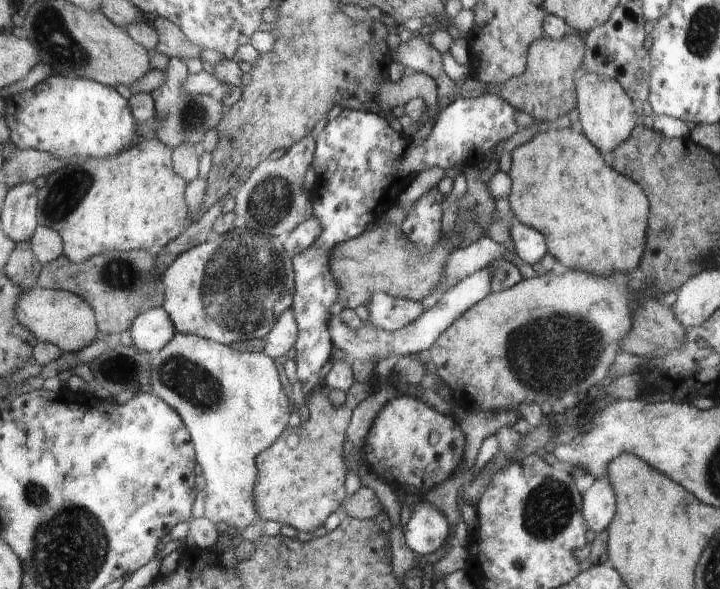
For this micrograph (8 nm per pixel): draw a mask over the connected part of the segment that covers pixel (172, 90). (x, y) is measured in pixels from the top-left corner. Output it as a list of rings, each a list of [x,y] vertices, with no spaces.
[[[171,58],[164,71],[166,72],[164,83],[151,92],[155,102],[155,116],[159,120],[155,138],[160,139],[172,150],[182,143],[195,147],[204,140],[204,134],[210,128],[217,126],[218,120],[222,118],[226,108],[222,102],[219,103],[211,95],[195,95],[184,88],[183,84],[189,75],[189,70],[181,58]]]

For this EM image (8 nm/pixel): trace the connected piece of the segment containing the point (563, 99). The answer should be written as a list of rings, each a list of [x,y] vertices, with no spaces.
[[[567,34],[556,40],[544,36],[530,46],[524,75],[510,79],[506,83],[489,84],[486,93],[501,96],[518,111],[533,116],[537,122],[556,121],[564,114],[568,114],[576,104],[577,90],[574,90],[574,74],[580,68],[585,52],[584,40],[576,34]]]

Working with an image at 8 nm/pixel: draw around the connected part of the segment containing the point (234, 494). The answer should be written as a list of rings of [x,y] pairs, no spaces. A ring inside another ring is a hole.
[[[177,333],[161,351],[153,354],[151,366],[150,376],[152,376],[151,384],[154,394],[161,397],[163,401],[166,401],[166,404],[169,404],[178,413],[178,416],[181,416],[181,419],[191,432],[192,441],[197,448],[198,464],[202,468],[202,474],[205,478],[204,490],[206,490],[207,494],[204,516],[208,517],[214,524],[228,522],[232,533],[238,536],[238,532],[248,528],[250,525],[256,525],[256,520],[260,518],[256,505],[257,476],[260,474],[256,463],[257,454],[266,450],[268,446],[272,446],[272,442],[284,432],[284,428],[286,428],[286,424],[290,420],[290,401],[284,390],[282,390],[282,386],[280,386],[280,378],[276,374],[276,366],[272,362],[272,357],[269,357],[264,352],[237,351],[231,345],[223,345],[218,341],[206,339],[205,337]]]

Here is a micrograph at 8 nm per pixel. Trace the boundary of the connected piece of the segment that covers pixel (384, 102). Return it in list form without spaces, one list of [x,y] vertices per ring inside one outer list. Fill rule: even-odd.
[[[408,71],[398,83],[388,80],[381,86],[377,103],[383,108],[392,110],[395,106],[404,106],[415,98],[425,100],[431,118],[438,120],[439,94],[434,78],[418,71]]]

